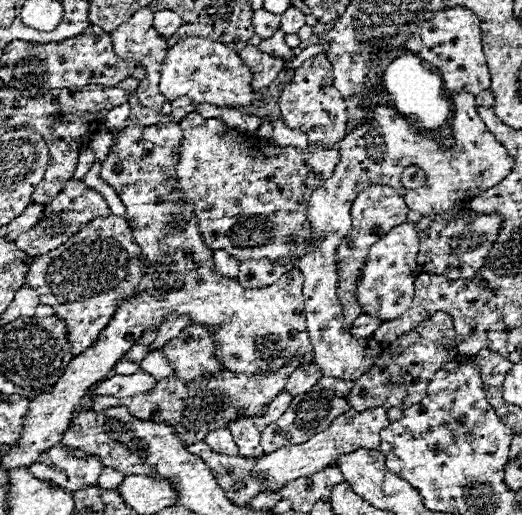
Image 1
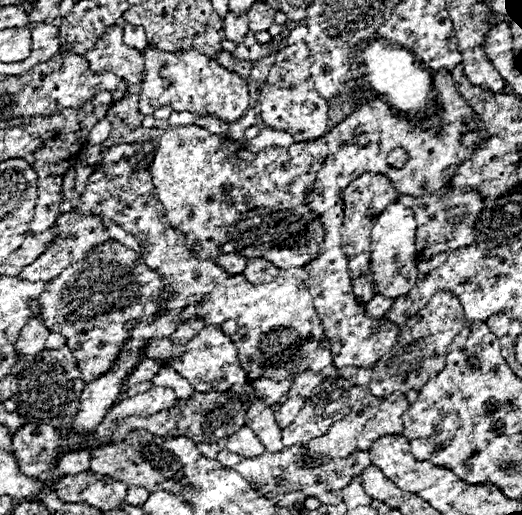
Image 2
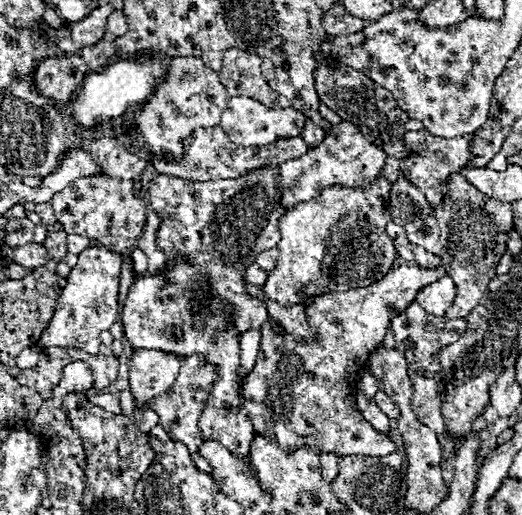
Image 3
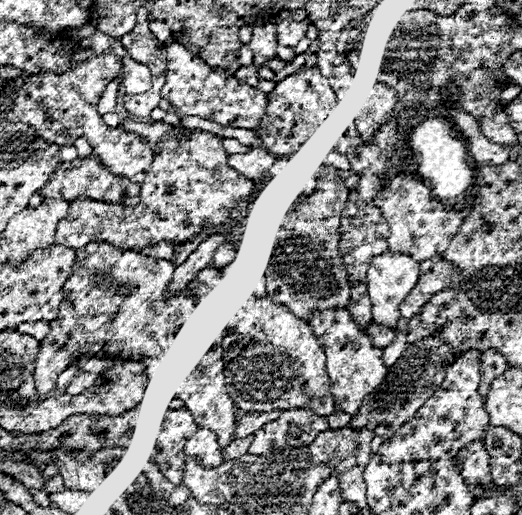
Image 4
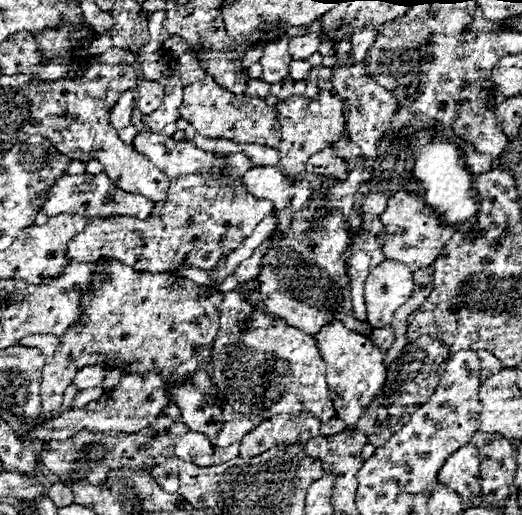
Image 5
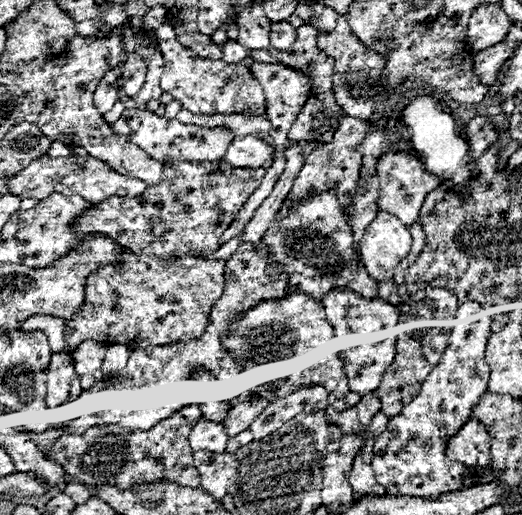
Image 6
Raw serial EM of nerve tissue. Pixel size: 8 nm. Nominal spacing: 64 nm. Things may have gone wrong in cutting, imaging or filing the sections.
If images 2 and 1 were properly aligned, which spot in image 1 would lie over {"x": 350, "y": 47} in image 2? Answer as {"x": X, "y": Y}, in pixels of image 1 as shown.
{"x": 378, "y": 61}

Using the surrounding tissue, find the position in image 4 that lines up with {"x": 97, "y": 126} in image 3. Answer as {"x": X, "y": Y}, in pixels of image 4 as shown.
{"x": 402, "y": 127}

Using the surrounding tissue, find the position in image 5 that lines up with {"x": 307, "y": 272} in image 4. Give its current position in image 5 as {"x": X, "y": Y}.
{"x": 304, "y": 279}

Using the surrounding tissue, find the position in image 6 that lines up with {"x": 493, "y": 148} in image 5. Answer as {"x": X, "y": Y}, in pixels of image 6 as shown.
{"x": 477, "y": 95}

